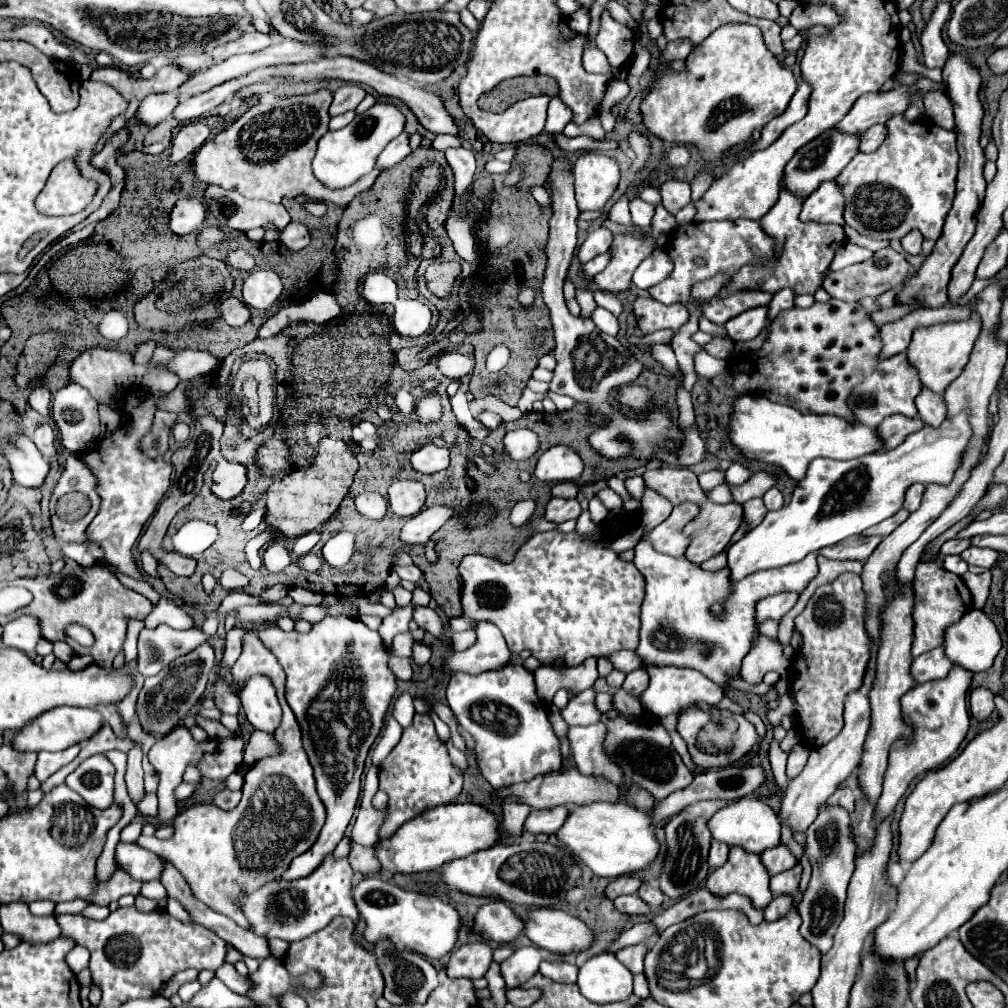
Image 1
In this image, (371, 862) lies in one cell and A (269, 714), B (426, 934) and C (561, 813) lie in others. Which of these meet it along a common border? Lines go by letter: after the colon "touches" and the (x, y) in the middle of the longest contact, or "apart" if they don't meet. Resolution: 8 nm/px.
A: apart
B: touches (372, 874)
C: apart

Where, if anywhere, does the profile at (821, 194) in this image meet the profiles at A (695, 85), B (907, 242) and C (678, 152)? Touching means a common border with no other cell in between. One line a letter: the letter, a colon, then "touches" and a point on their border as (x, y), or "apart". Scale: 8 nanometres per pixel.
A: apart
B: apart
C: apart

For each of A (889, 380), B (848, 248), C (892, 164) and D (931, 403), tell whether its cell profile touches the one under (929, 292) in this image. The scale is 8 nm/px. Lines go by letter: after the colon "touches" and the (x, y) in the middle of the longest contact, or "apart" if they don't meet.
A: apart
B: apart
C: touches (954, 184)
D: apart

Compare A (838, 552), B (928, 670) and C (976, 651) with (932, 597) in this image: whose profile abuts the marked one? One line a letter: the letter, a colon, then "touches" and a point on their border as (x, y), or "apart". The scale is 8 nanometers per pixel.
A: apart
B: touches (928, 650)
C: touches (954, 623)

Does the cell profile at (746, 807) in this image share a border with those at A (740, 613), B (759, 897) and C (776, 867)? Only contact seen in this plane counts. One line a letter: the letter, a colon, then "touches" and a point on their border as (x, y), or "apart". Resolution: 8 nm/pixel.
A: apart
B: touches (745, 850)
C: touches (770, 848)

